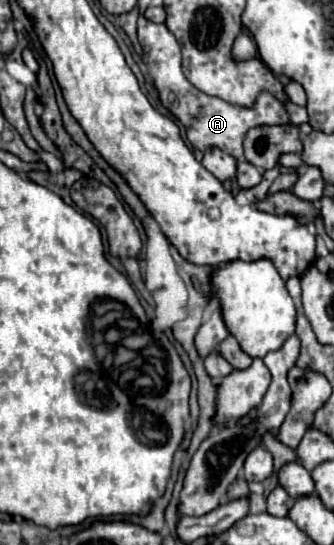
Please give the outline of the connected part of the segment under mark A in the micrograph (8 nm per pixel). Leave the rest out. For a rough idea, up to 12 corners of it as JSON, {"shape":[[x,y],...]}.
{"shape":[[138,18],[162,104],[198,150],[242,156],[250,128],[288,124],[278,98],[252,108],[196,90],[164,24]]}

